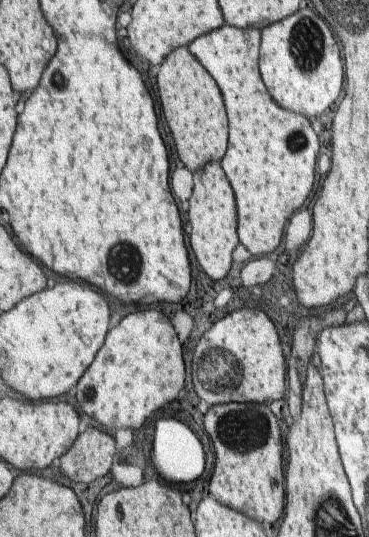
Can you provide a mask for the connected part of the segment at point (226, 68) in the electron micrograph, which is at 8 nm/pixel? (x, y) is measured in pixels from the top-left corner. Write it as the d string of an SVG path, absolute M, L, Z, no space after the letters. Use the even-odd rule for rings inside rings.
M225 23L218 30L196 38L189 47L219 84L223 94L230 120L230 137L221 164L234 188L236 203L239 204L240 243L256 258L270 255L282 243L288 217L308 201L314 189L314 167L320 145L307 117L285 110L271 98L258 67L258 45L261 45L261 41L262 31L258 28L240 29Z

